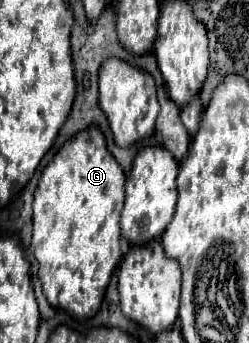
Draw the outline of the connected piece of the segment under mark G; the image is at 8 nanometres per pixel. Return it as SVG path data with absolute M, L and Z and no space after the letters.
M99 128L79 132L55 154L45 166L33 200L33 242L31 250L39 262L39 280L43 294L53 308L61 308L77 320L85 320L97 314L109 280L121 260L121 228L119 212L123 210L123 184L125 172L115 164L115 158L105 146Z

